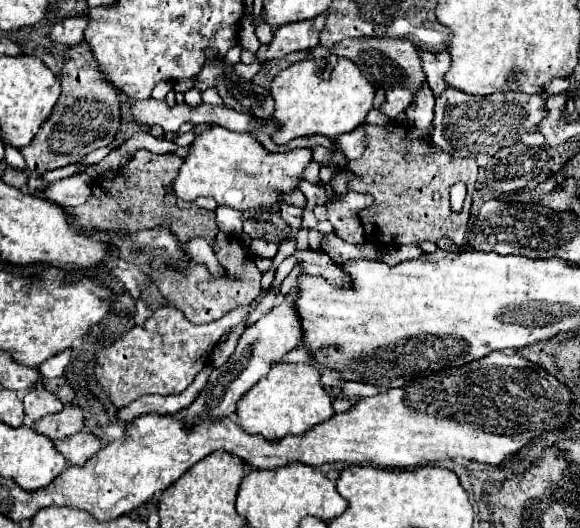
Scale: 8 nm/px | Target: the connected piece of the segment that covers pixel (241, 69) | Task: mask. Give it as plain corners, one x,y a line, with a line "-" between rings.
254,62
246,65
244,63
238,63
234,66
234,71
238,76
245,78
248,81
252,81
253,77
262,69
263,64

